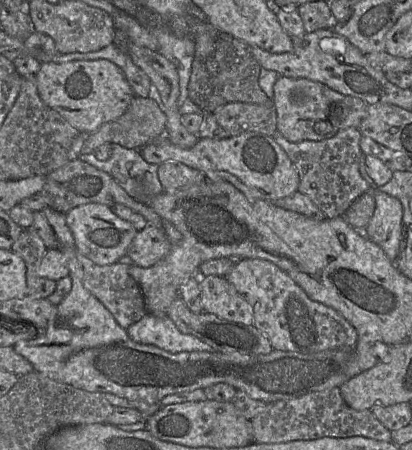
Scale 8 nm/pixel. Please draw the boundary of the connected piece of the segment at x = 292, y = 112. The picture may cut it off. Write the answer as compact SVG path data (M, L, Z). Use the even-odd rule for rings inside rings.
M278 76L273 89L272 101L277 113L277 131L291 142L319 141L333 137L340 130L349 127L359 128L369 105L359 98L341 94L325 84L306 78ZM318 121L328 122L326 132L315 131L314 126Z

